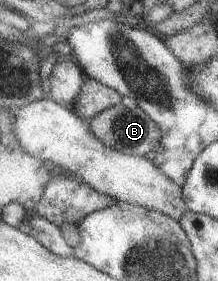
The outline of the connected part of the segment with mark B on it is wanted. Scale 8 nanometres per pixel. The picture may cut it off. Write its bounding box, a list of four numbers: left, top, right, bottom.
[89,103,162,157]

